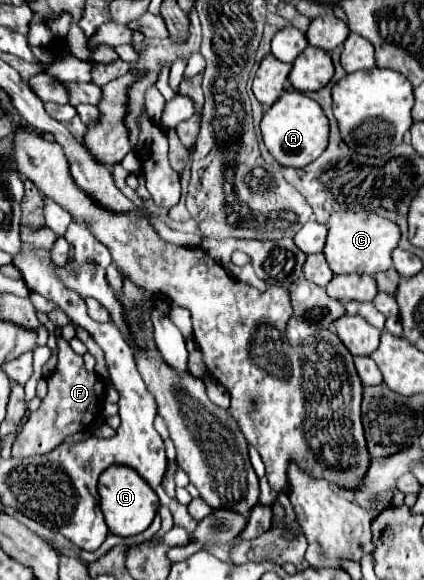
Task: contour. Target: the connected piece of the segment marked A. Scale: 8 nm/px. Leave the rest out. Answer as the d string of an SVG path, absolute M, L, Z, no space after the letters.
M286 91L264 113L260 129L262 129L262 139L268 147L268 151L280 165L304 167L304 165L312 163L314 159L318 159L322 155L322 151L328 147L328 133L330 133L328 117L324 115L322 107L314 99L310 99L308 95L298 93L298 91Z

